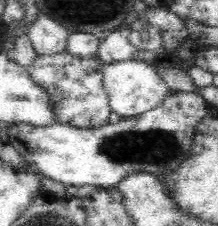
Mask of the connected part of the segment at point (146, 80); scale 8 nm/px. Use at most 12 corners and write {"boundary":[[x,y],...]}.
{"boundary":[[149,61],[104,66],[112,112],[135,117],[170,88]]}

